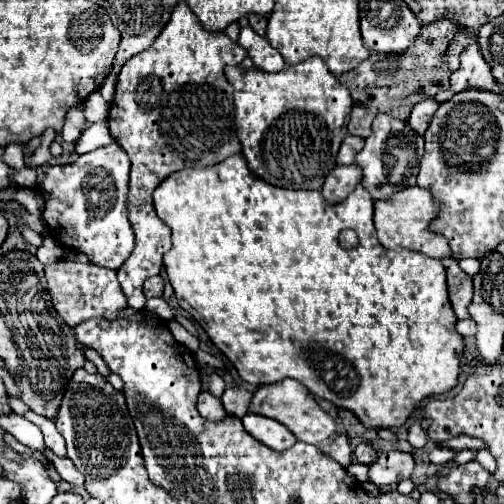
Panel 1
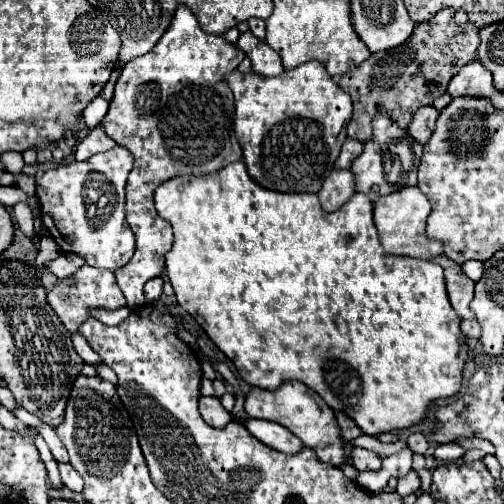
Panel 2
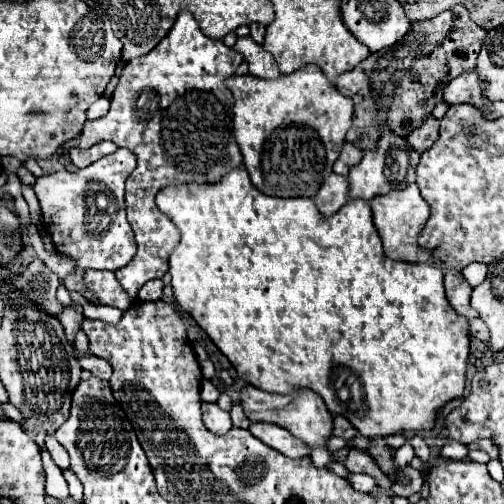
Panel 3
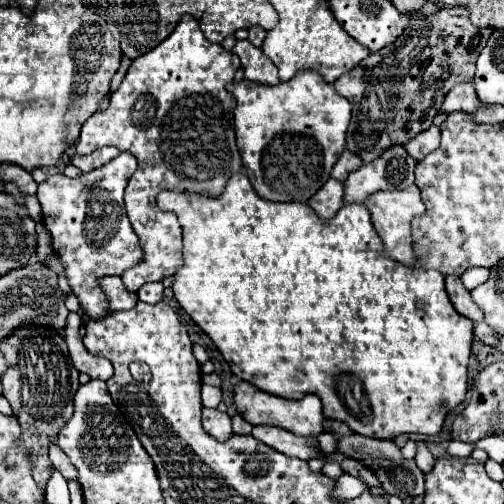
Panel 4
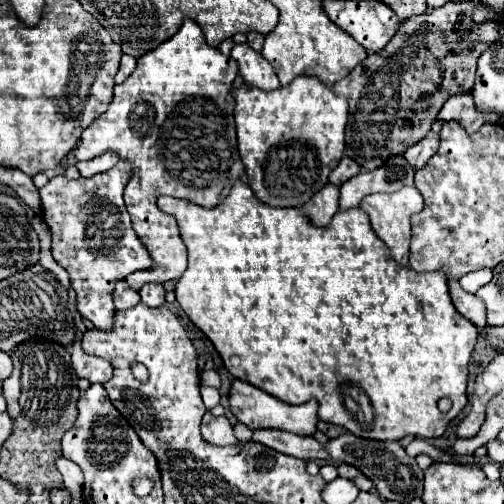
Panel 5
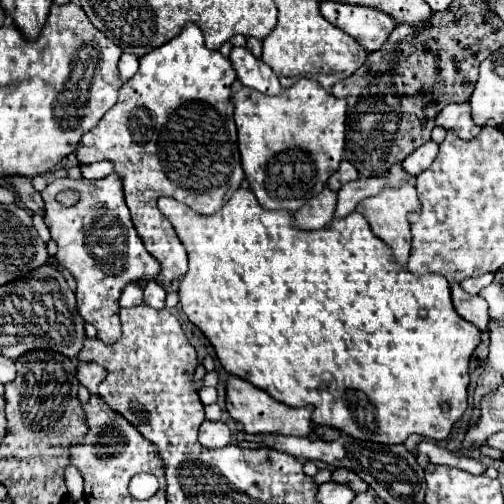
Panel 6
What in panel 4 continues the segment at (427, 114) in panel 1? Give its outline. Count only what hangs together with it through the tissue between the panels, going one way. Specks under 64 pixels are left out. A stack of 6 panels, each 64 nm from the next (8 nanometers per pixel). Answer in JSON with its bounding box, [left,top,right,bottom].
[406,124,440,160]

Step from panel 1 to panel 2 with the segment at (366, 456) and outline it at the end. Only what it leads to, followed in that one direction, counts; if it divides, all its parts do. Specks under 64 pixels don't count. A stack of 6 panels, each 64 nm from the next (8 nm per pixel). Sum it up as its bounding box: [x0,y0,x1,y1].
[352,448,380,470]

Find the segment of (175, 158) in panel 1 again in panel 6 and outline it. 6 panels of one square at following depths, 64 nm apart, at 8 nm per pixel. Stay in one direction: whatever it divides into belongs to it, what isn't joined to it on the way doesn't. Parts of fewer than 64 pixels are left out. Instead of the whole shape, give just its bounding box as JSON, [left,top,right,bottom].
[76,24,244,284]

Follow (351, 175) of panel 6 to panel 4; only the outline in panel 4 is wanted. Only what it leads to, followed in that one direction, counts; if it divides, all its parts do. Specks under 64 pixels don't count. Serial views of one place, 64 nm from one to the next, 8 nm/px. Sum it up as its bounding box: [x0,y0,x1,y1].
[332,150,362,182]

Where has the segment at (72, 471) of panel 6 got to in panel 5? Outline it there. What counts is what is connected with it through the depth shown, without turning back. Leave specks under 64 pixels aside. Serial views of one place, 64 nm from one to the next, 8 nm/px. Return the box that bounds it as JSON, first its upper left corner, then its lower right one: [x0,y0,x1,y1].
[56,456,84,496]

